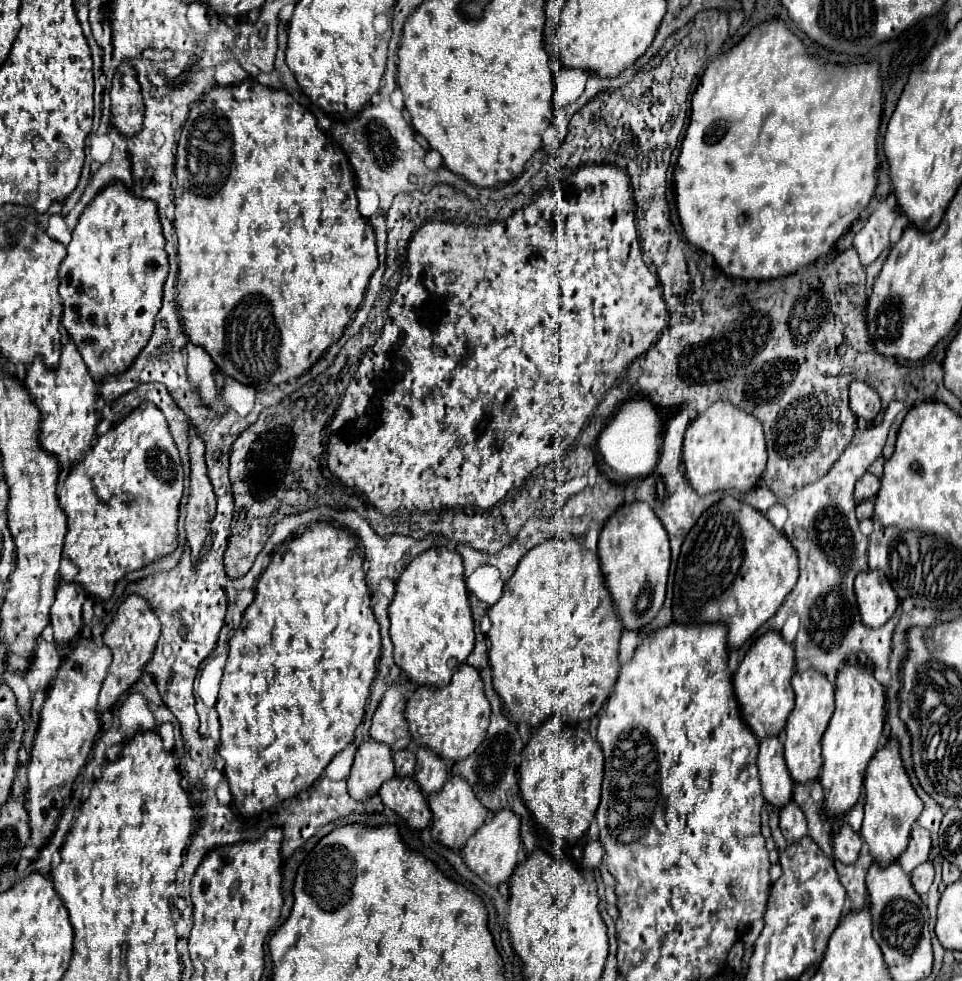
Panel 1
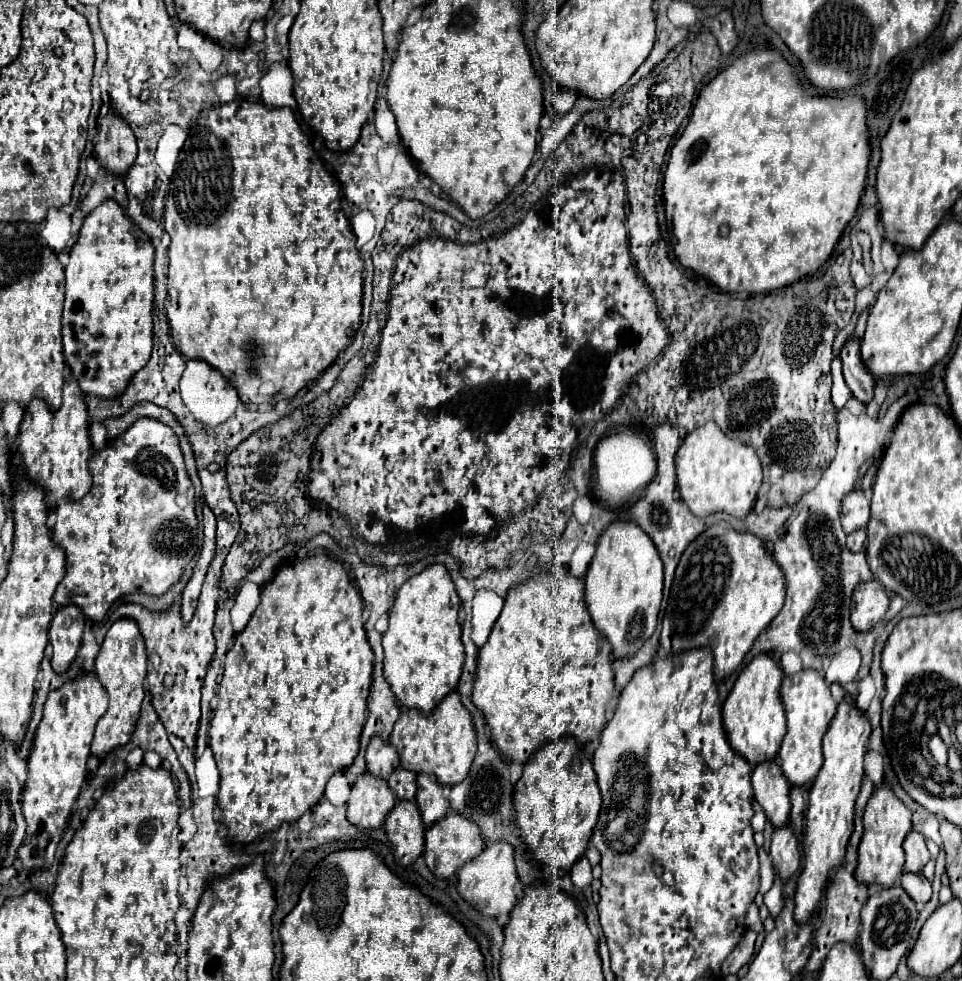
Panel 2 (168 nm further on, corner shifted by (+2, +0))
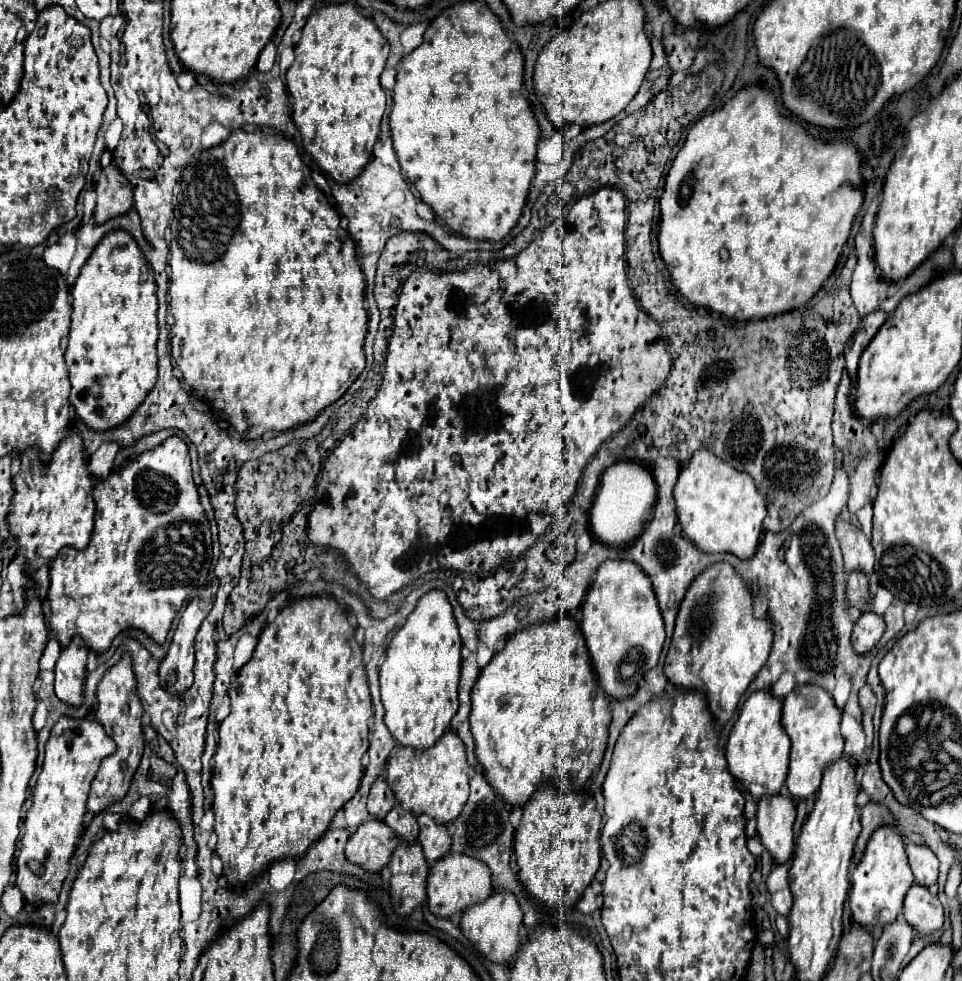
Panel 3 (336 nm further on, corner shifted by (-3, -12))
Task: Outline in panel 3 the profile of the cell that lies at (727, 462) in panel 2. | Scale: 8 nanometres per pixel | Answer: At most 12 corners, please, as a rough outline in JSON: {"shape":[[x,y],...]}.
{"shape":[[694,452],[674,486],[704,552],[756,552],[766,500],[746,472]]}

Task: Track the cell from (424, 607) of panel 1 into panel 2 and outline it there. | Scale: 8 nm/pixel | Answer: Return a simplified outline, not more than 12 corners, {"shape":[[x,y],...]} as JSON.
{"shape":[[441,564],[399,588],[383,676],[431,714],[465,660],[461,600]]}

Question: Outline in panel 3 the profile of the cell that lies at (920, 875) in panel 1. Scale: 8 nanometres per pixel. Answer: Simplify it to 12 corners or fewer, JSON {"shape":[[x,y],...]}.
{"shape":[[914,884],[904,898],[904,920],[928,934],[944,924],[944,908]]}

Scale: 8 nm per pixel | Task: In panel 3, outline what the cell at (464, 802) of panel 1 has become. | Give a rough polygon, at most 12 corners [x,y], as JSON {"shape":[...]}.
{"shape":[[448,852],[428,872],[428,906],[454,916],[492,890],[482,860]]}

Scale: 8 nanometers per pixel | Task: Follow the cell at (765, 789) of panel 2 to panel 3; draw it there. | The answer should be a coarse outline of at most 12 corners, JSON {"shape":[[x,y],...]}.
{"shape":[[762,796],[758,834],[774,862],[794,852],[796,804]]}

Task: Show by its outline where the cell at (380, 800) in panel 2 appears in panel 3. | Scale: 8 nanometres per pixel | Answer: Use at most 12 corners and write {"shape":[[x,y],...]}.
{"shape":[[368,818],[350,834],[346,856],[372,872],[388,864],[400,838]]}

